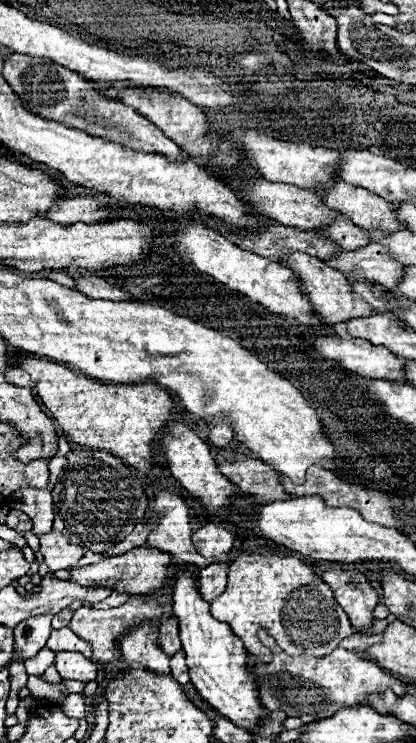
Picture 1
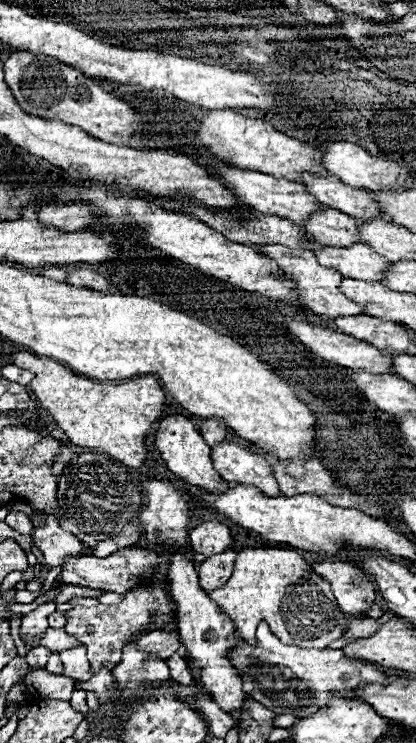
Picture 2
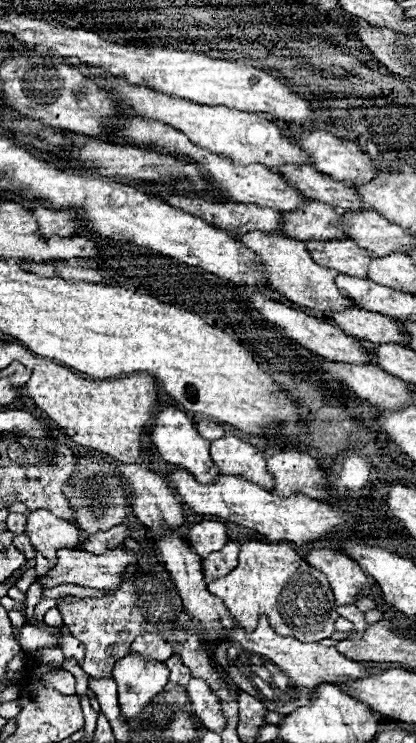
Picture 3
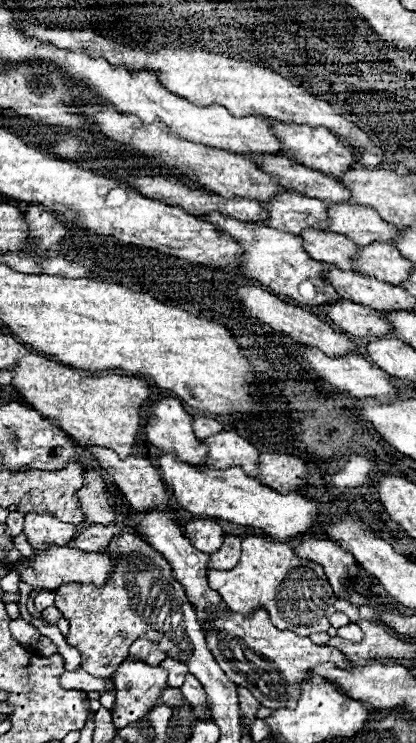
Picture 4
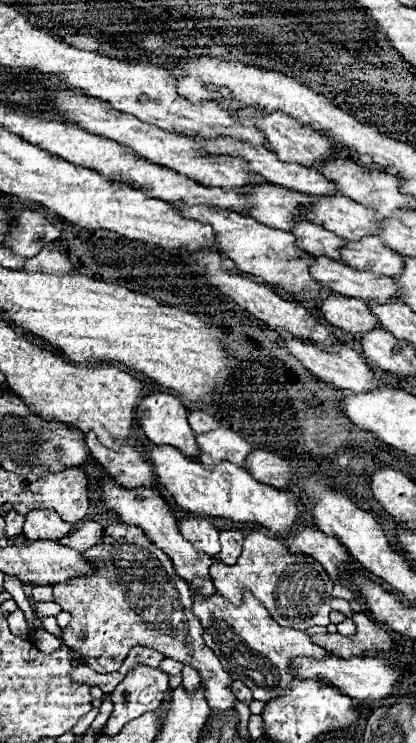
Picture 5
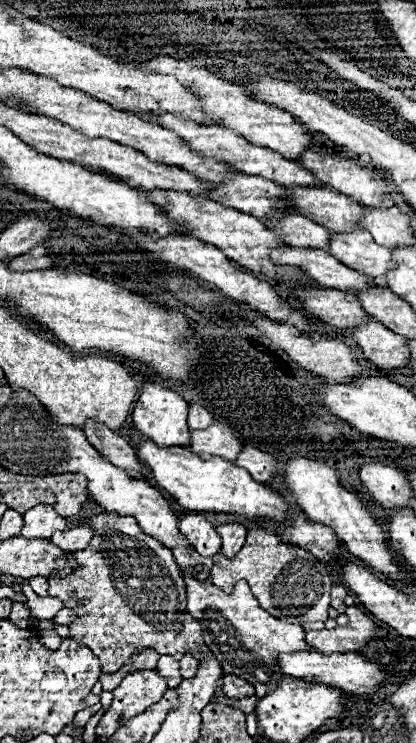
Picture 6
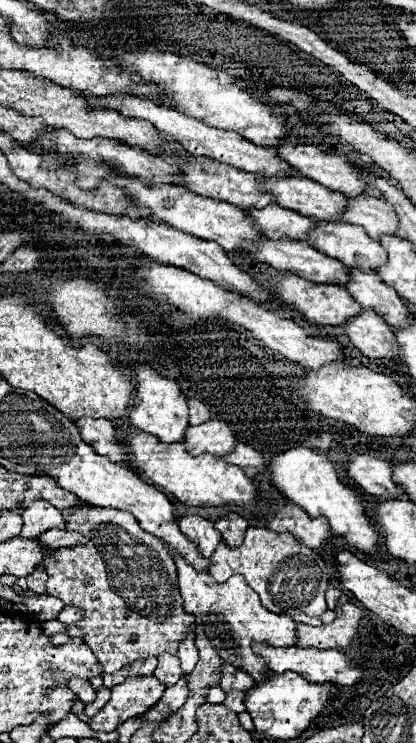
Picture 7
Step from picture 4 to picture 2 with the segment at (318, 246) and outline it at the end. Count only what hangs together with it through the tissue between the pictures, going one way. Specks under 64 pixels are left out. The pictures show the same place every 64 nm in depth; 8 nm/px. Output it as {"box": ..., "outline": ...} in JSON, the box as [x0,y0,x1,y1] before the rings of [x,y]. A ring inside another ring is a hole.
{"box":[312,244,388,280],"outline":[[[368,244],[340,246],[320,246],[312,250],[316,260],[326,268],[336,268],[342,276],[352,276],[356,280],[380,280],[380,272],[388,266],[388,260],[378,256]]]}

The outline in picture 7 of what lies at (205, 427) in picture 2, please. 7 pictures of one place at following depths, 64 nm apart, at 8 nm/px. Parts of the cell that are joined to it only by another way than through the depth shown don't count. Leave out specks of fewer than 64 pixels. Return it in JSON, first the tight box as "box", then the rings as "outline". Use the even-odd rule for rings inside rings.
{"box":[188,398,210,424],"outline":[[[188,398],[188,410],[190,410],[190,424],[202,424],[204,420],[210,418],[208,408],[196,398]]]}

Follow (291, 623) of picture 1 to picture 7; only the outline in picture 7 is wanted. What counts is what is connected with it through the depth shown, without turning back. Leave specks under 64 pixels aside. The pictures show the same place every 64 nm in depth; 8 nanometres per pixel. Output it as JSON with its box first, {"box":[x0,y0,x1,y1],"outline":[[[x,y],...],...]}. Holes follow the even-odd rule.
{"box":[210,528,328,616],"outline":[[[248,528],[244,542],[230,548],[224,540],[216,546],[212,554],[210,572],[216,580],[228,580],[232,572],[240,572],[248,586],[258,592],[262,606],[276,614],[290,614],[292,610],[306,612],[310,616],[320,616],[326,610],[324,592],[328,588],[328,568],[320,554],[306,548],[290,532],[274,532],[268,528]]]}

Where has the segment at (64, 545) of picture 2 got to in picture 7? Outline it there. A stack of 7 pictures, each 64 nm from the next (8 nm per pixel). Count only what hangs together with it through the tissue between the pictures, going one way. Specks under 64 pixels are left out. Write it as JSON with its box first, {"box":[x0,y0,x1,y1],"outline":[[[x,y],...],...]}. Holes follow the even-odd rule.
{"box":[20,500,64,538],"outline":[[[34,500],[24,512],[22,512],[24,528],[20,536],[34,538],[36,532],[44,532],[44,528],[64,528],[64,516],[62,512],[52,506],[46,500]]]}

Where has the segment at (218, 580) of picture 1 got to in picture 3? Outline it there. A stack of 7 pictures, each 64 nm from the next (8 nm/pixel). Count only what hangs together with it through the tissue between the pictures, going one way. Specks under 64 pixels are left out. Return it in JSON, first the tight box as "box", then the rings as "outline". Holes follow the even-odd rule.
{"box":[202,540,240,582],"outline":[[[228,540],[228,544],[220,552],[214,552],[208,558],[204,558],[202,566],[204,566],[206,582],[214,580],[216,576],[226,576],[228,572],[232,572],[238,560],[238,552],[240,552],[240,544],[234,540]]]}

